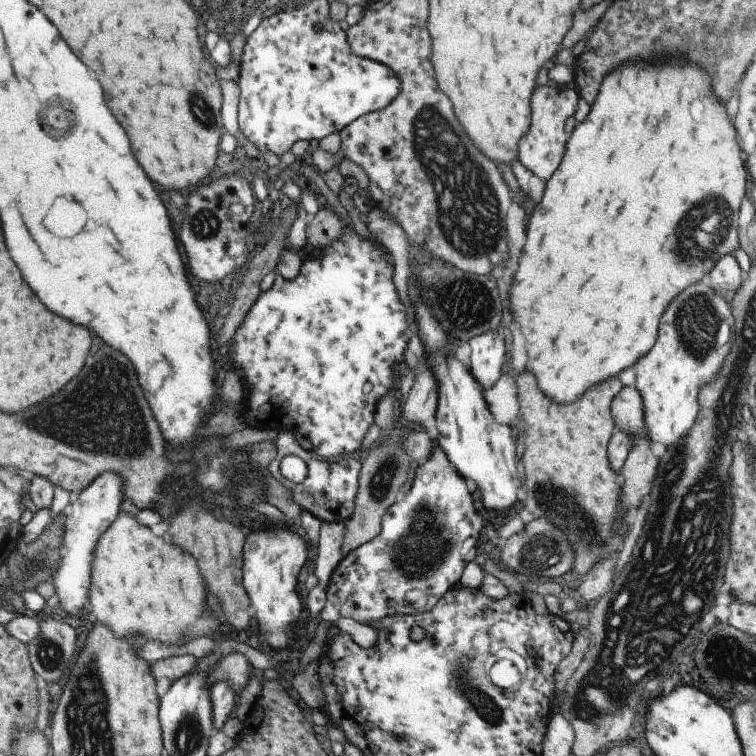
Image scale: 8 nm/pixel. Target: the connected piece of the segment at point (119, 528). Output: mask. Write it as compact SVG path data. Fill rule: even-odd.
M119 512L109 528L97 538L89 578L91 584L87 592L87 609L91 612L92 618L105 624L117 638L137 636L141 641L153 640L159 644L181 645L181 642L185 643L199 636L212 639L218 637L221 619L211 616L213 612L207 606L205 588L197 574L193 558L175 548L173 542L167 544L167 534L156 536L149 526L141 526L129 512Z

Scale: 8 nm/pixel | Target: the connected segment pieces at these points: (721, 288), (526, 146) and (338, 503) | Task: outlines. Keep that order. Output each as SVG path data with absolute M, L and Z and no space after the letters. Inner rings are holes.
M733 254L720 255L706 277L711 290L729 302L743 278Z
M541 86L535 88L531 96L531 126L529 132L519 138L519 150L517 158L519 162L531 174L535 174L539 180L547 180L553 170L557 168L563 148L565 148L565 132L563 132L563 122L575 112L578 94L574 89L559 88L559 86Z
M279 432L277 438L275 438L275 446L277 454L273 454L273 460L269 462L269 472L271 472L273 480L277 480L285 490L289 490L291 500L320 521L341 522L341 520L347 520L351 510L353 510L353 500L355 500L355 492L357 492L361 468L359 459L356 460L353 456L345 456L337 462L328 462L319 458L313 451L309 452L309 450L303 449L295 440L293 433L290 432ZM289 455L299 457L305 463L306 475L302 482L291 482L279 473L279 462Z

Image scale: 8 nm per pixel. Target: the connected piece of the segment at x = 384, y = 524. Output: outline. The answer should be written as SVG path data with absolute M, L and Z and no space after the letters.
M434 435L432 439L433 448L429 458L413 466L408 480L408 494L402 500L387 506L376 536L345 553L333 568L327 581L325 602L320 610L321 614L317 616L321 622L329 624L324 644L337 636L335 622L339 618L352 618L359 624L369 622L371 626L373 622L395 614L401 616L431 610L445 591L459 580L463 567L475 556L475 550L483 538L479 538L481 518L469 496L473 490L465 478L461 478L457 470L453 470Z

